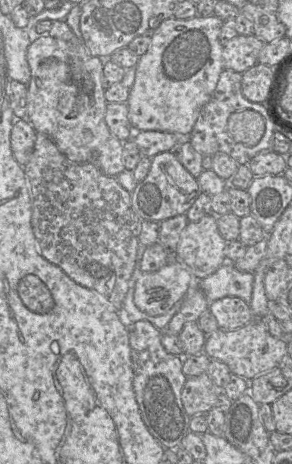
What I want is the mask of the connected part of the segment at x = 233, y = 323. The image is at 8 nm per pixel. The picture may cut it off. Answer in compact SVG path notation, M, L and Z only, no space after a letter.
M227 296L211 302L208 310L216 318L219 328L223 330L240 329L254 318L250 304L235 296Z

